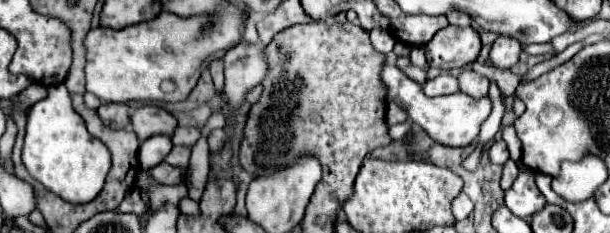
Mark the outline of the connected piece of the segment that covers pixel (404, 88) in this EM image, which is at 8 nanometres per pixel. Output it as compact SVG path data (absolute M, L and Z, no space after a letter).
M385 64L383 68L383 84L387 86L387 98L397 102L399 106L403 106L409 114L409 118L419 124L437 144L449 146L449 148L465 148L477 142L479 138L479 130L481 124L487 120L487 116L491 114L493 102L489 96L475 100L463 92L455 92L451 96L437 96L437 98L429 98L423 94L423 88L409 80L397 66L393 64Z

